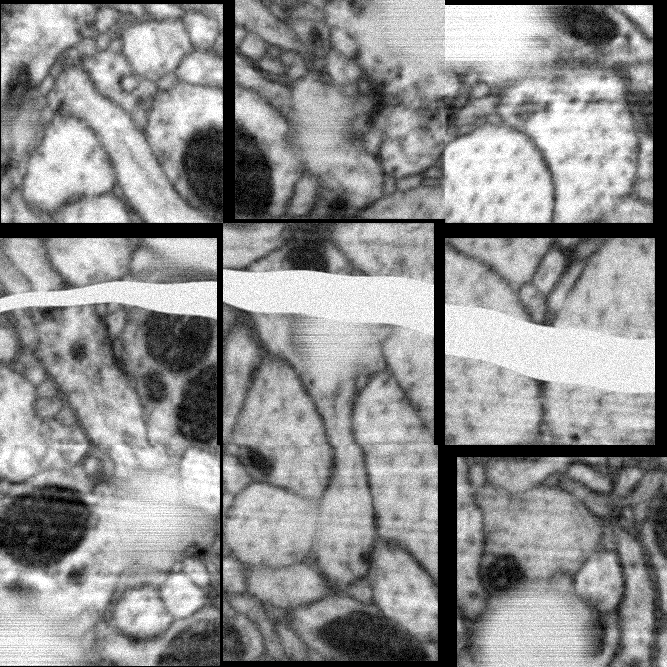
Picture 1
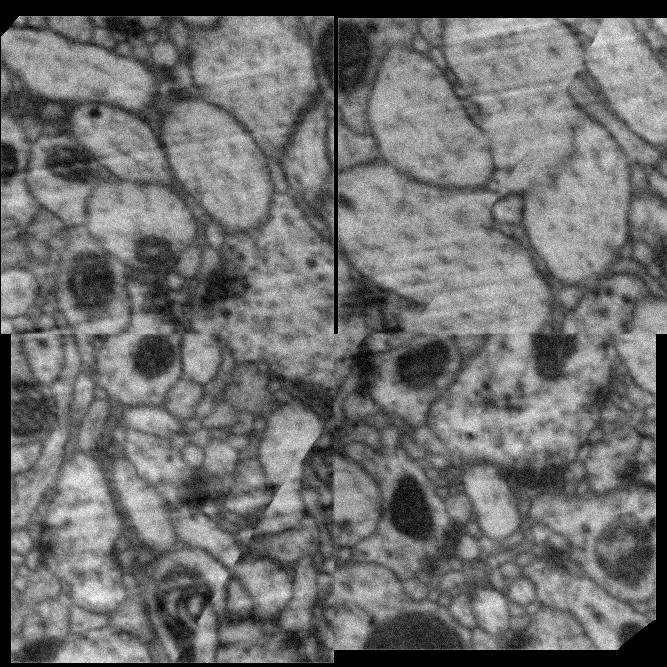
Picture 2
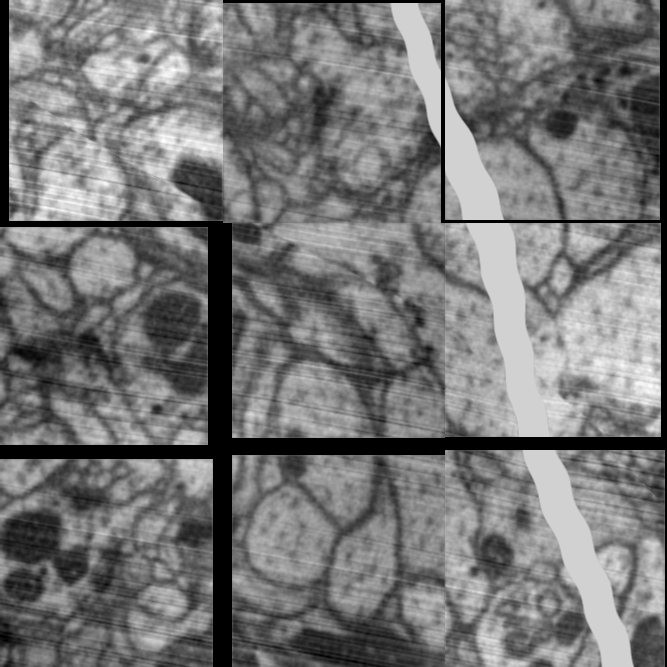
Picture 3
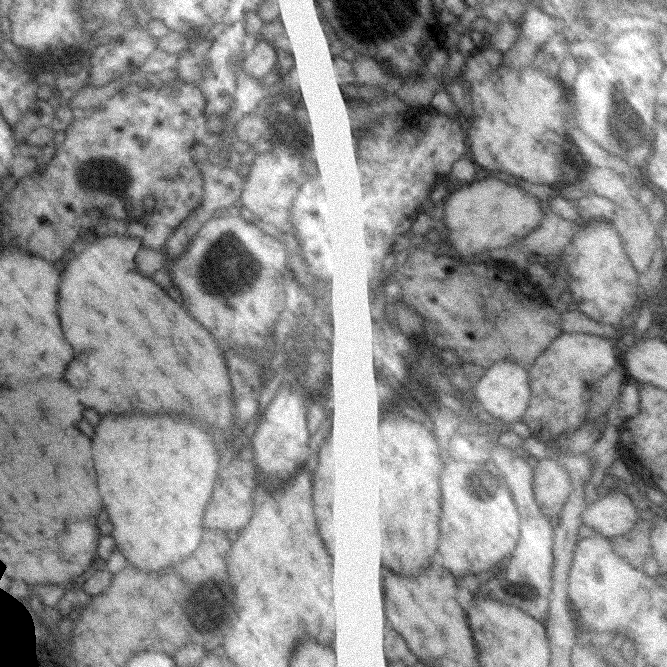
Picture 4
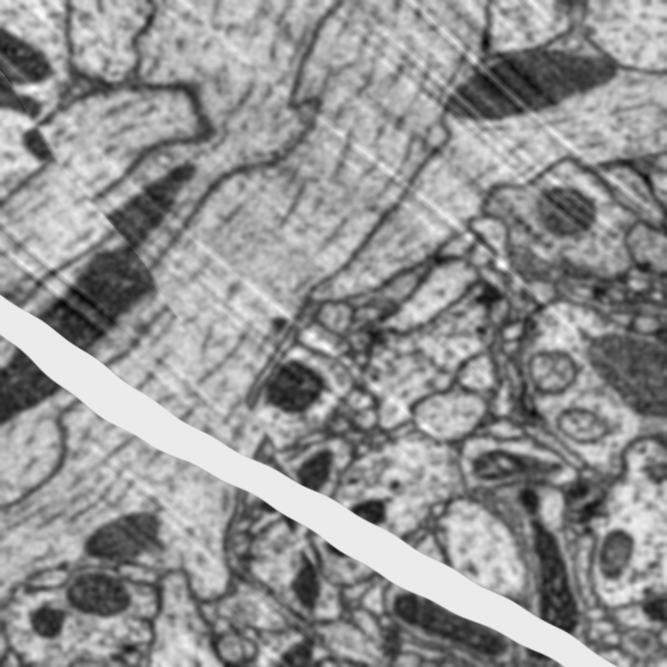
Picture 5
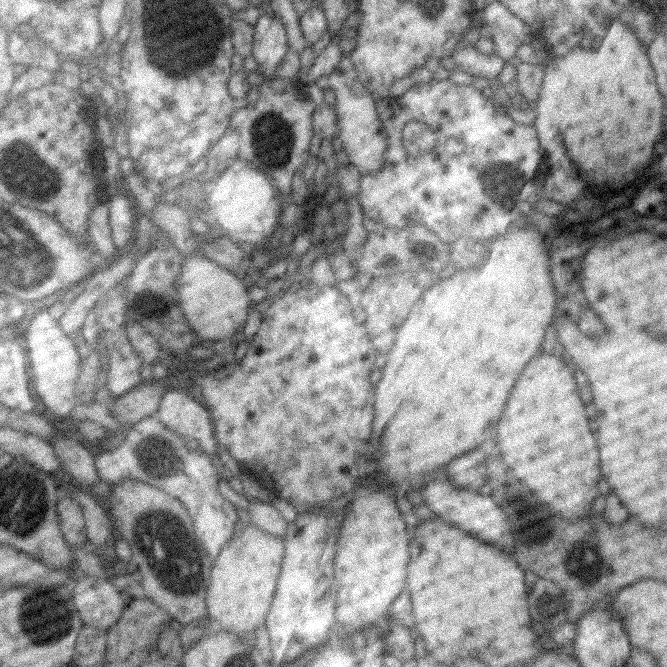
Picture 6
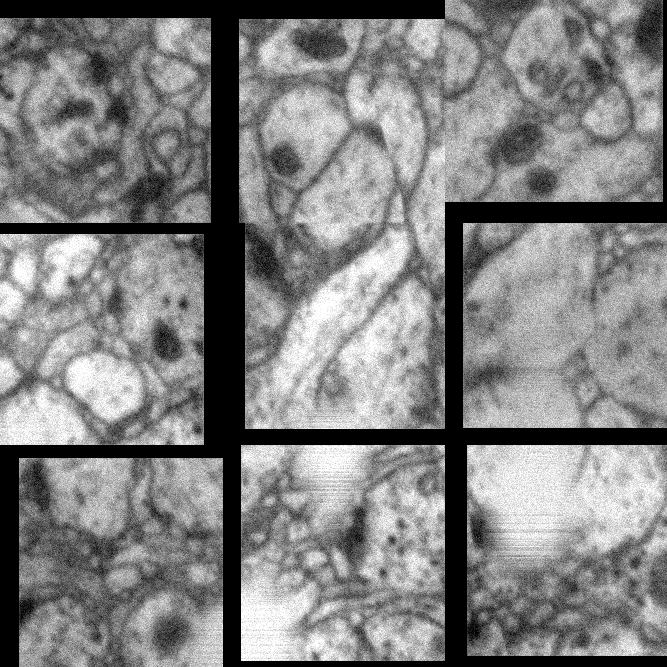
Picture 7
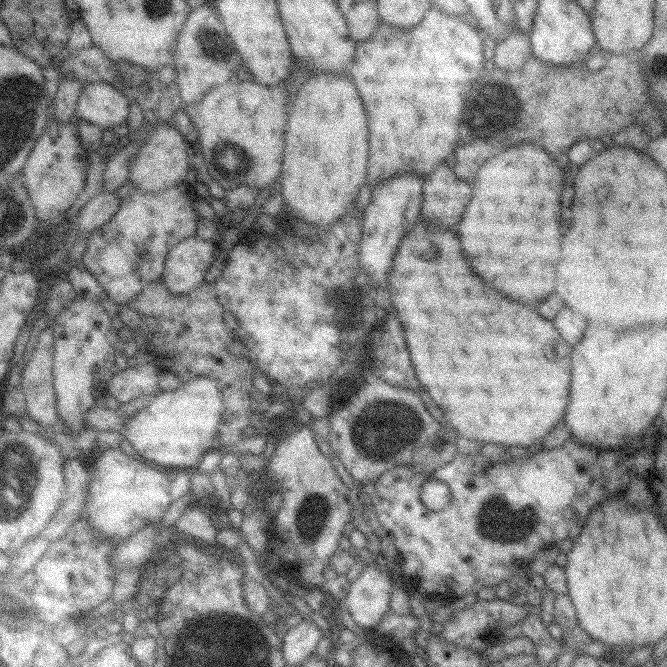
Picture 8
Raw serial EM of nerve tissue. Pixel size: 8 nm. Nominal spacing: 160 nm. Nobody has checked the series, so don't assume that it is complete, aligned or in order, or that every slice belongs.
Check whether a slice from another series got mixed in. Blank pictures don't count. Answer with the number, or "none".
5

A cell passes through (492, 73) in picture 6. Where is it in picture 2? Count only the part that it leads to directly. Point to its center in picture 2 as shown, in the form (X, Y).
(609, 461)

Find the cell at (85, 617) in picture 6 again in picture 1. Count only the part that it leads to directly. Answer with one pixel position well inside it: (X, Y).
(181, 597)

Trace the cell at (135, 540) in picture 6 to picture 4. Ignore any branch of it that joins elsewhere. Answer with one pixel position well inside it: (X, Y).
(551, 486)

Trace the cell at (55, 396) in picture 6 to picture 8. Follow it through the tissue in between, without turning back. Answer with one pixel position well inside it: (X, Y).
(37, 379)

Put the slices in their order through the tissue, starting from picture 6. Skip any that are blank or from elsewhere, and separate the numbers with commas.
6, 2, 8, 4, 7, 3, 1

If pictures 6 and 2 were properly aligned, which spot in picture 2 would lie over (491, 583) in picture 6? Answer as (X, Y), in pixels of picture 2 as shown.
(275, 35)

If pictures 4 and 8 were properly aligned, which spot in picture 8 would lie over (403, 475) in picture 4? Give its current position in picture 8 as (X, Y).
(311, 196)

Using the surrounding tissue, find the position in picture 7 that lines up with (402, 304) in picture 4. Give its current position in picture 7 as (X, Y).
(275, 311)

